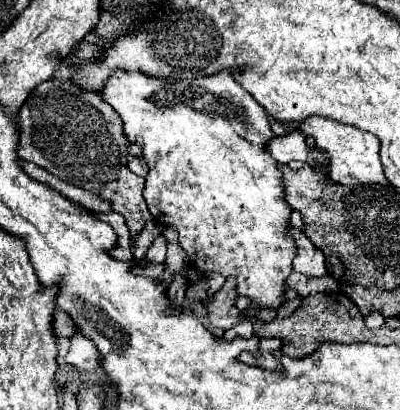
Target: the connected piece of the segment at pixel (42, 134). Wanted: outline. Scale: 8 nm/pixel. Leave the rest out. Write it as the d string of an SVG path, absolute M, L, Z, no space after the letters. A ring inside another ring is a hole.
M49 79L35 87L19 111L19 157L31 161L51 175L73 183L113 203L135 237L151 213L143 199L145 179L127 167L127 139L115 109L97 93L81 89L73 81Z

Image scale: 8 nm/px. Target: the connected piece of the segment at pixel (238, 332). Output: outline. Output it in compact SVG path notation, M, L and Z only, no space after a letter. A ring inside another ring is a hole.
M241 323L241 325L235 325L233 329L229 329L223 337L225 339L233 339L233 337L253 337L253 327L251 327L251 323Z

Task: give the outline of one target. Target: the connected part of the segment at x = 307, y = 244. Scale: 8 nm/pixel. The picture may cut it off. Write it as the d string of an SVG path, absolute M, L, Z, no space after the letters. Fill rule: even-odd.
M289 225L289 235L297 243L297 257L293 261L293 269L297 273L303 273L307 277L323 277L327 275L327 263L325 255L313 245L313 241L303 233L303 229L297 229Z

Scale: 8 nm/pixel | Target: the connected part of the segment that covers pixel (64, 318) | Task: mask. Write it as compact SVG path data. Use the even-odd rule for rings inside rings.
M57 311L57 313L55 313L55 317L53 317L53 327L55 327L53 333L55 333L57 337L71 337L73 333L77 333L75 323L71 323L69 315L63 313L63 311Z

